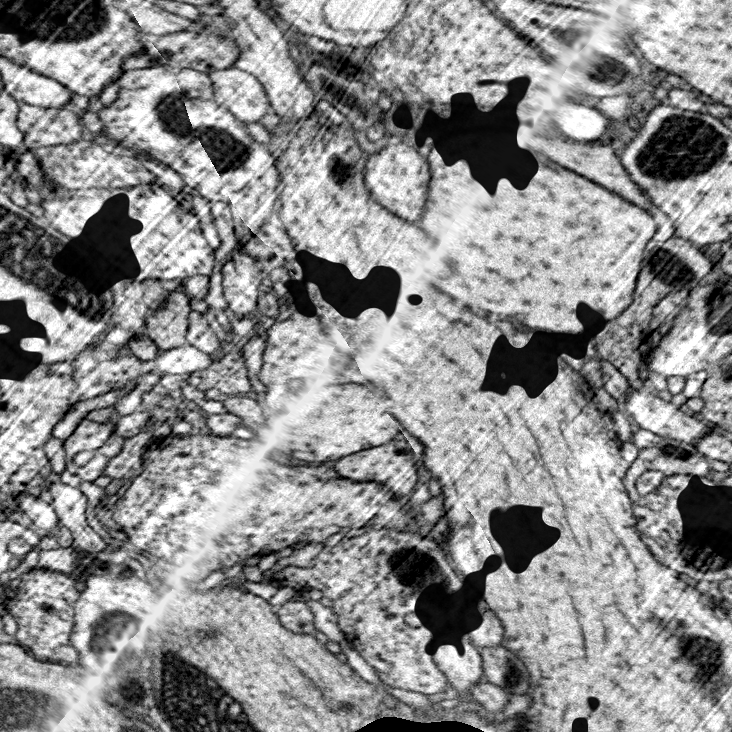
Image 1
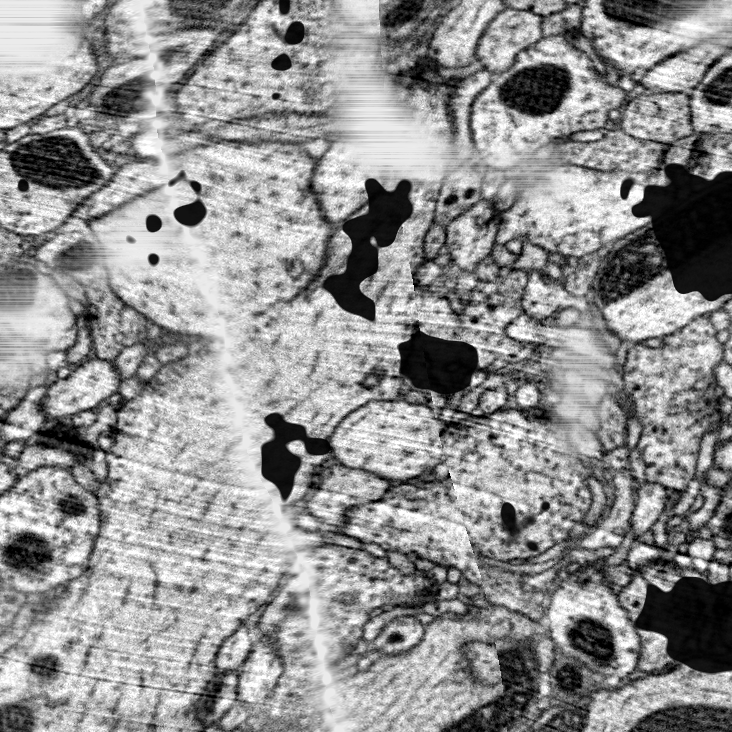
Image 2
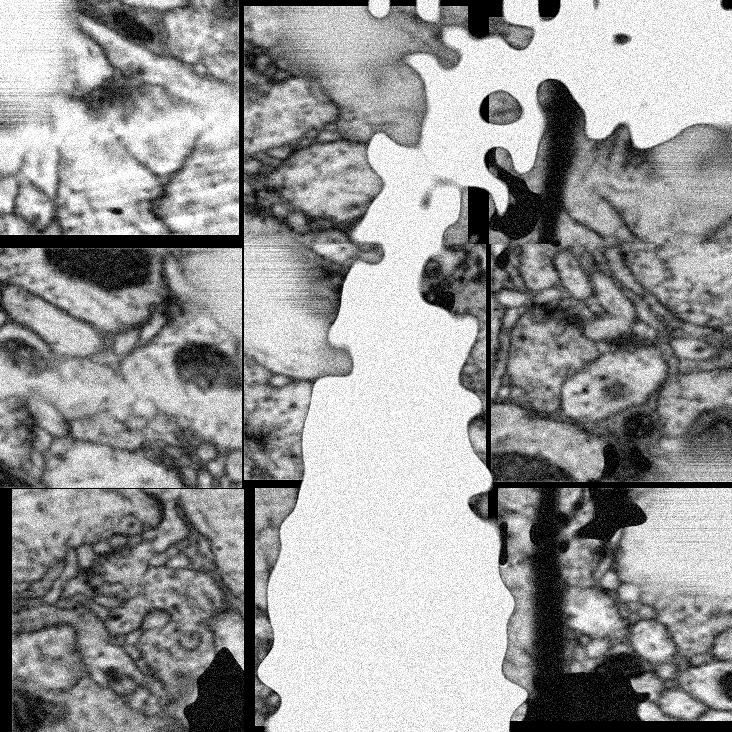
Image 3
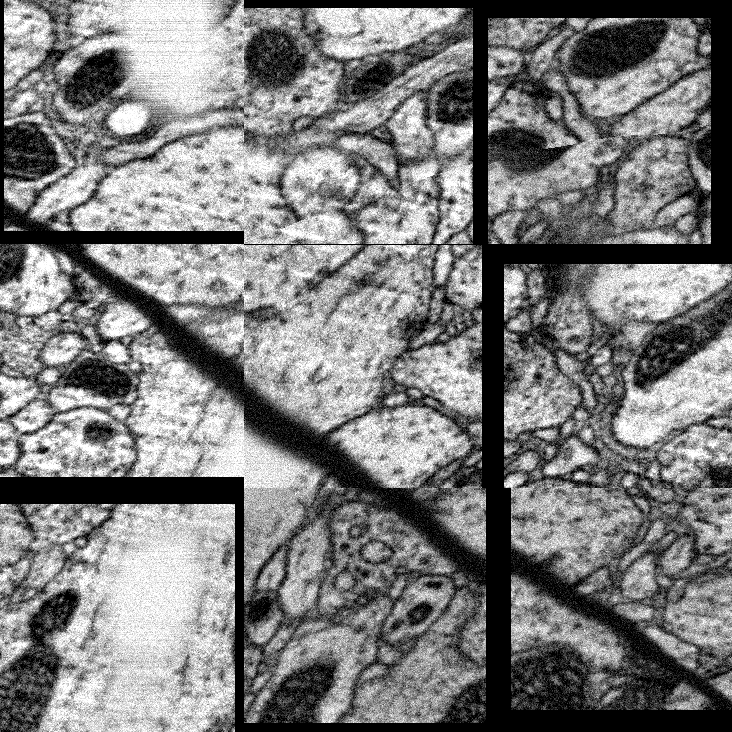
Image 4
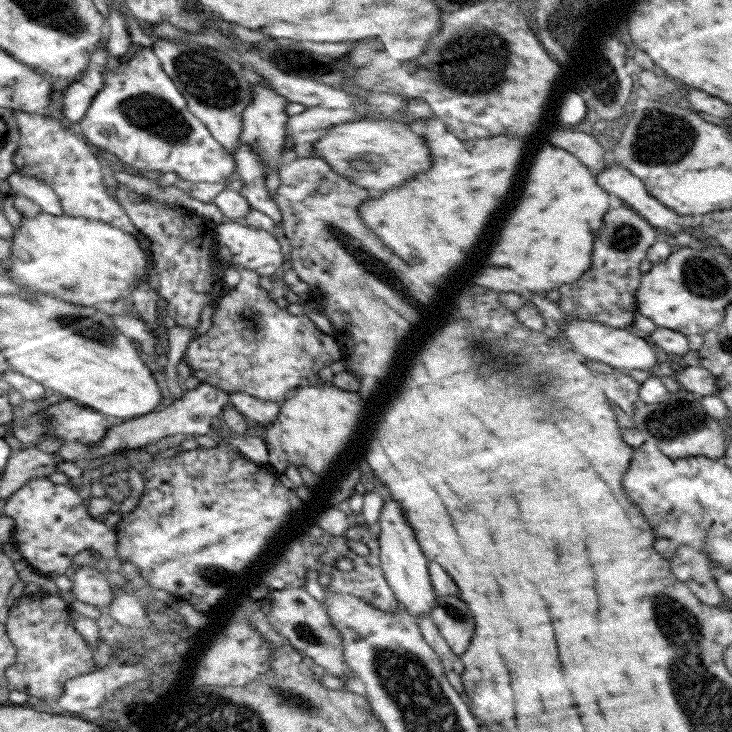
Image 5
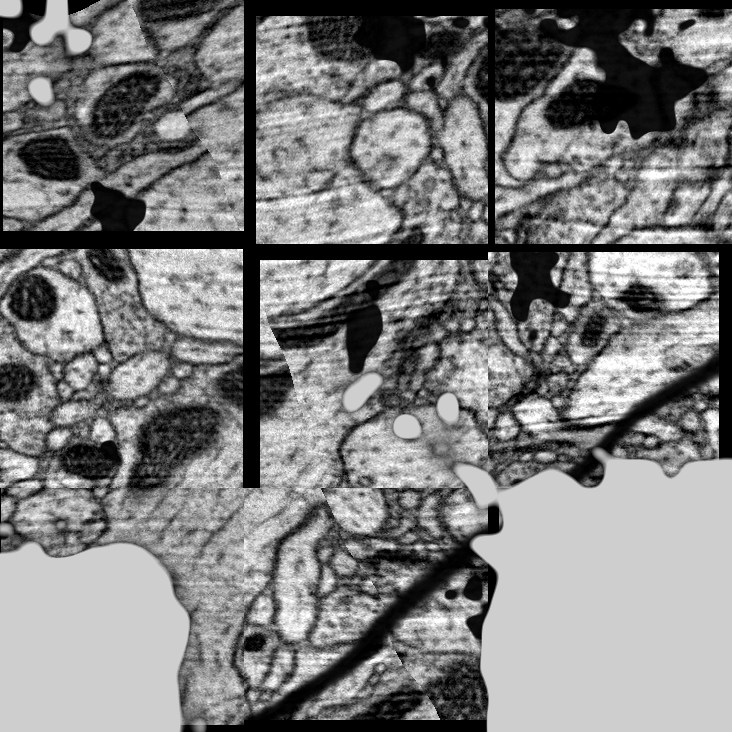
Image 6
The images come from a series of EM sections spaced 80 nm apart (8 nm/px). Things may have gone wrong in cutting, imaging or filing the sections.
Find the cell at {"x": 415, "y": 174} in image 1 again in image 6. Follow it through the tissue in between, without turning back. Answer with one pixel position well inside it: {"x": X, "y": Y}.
{"x": 390, "y": 146}

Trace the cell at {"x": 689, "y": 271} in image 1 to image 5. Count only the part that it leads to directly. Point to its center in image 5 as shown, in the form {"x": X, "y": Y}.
{"x": 604, "y": 296}

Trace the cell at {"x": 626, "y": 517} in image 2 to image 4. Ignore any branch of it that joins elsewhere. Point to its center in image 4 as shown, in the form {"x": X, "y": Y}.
{"x": 637, "y": 582}

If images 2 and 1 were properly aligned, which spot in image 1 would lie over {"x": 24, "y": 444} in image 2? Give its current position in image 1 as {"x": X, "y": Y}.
{"x": 700, "y": 459}

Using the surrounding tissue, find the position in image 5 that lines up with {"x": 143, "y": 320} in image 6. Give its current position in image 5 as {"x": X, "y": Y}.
{"x": 579, "y": 285}

